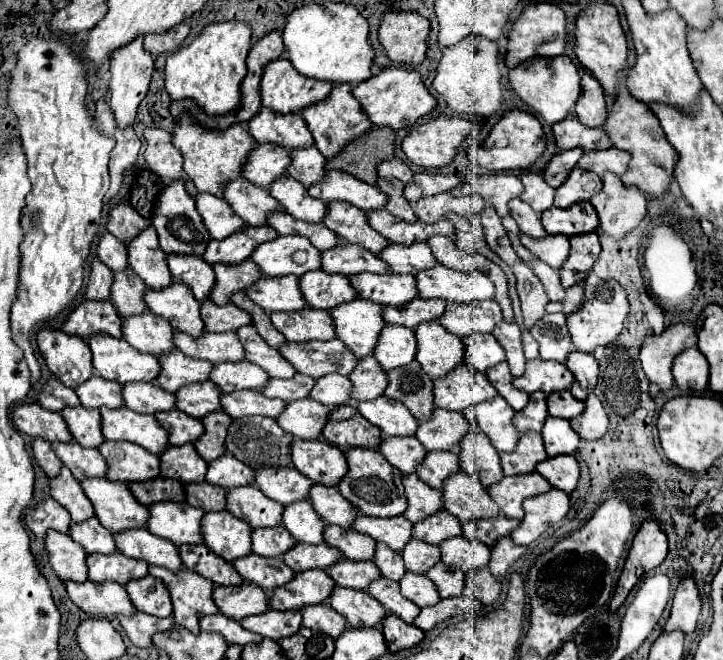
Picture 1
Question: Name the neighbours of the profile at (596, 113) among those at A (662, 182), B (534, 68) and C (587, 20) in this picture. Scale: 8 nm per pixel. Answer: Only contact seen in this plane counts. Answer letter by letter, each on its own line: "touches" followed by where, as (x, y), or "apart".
A: touches (607, 115)
B: touches (580, 91)
C: touches (599, 83)

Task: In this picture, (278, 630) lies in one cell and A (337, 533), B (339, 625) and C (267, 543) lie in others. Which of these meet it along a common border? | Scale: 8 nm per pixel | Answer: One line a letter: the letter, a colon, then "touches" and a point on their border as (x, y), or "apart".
A: apart
B: touches (301, 617)
C: apart

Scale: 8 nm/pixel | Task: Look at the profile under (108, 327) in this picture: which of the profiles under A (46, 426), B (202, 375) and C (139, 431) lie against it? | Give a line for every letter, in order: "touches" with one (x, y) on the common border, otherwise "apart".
A: apart
B: apart
C: apart

